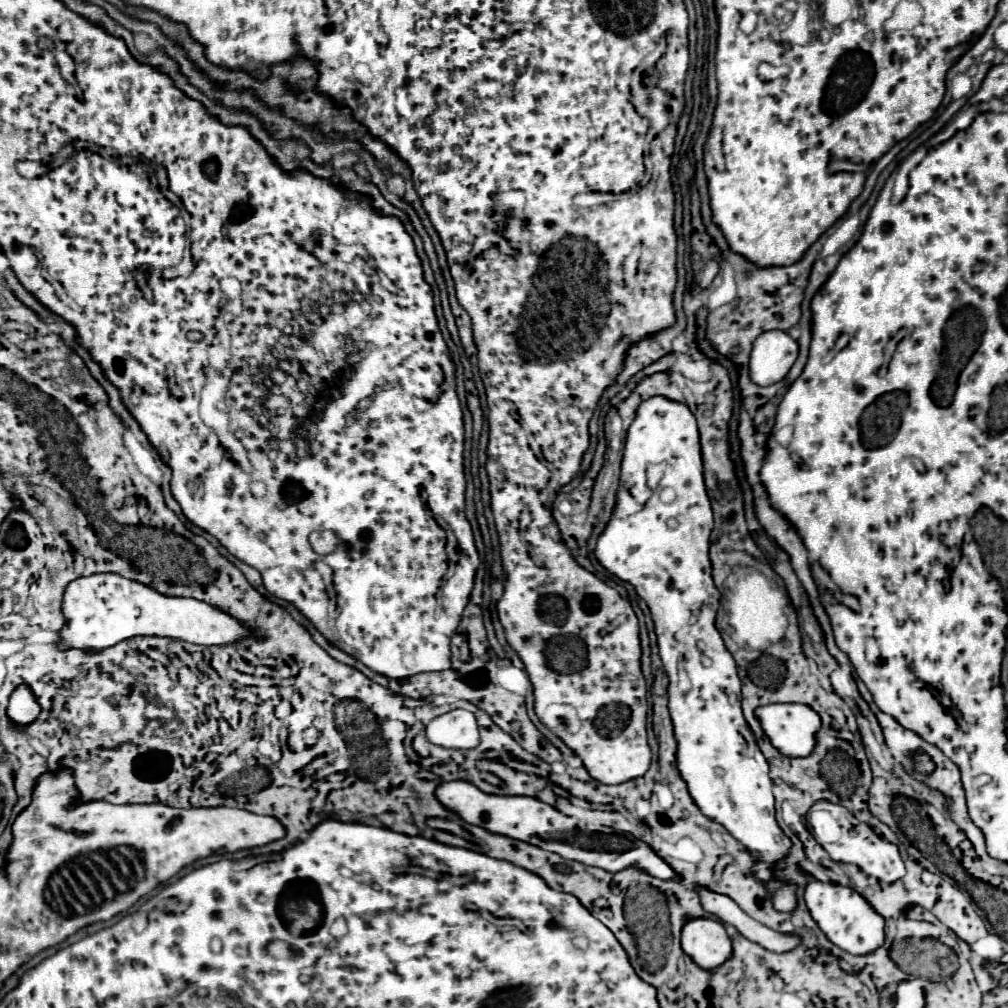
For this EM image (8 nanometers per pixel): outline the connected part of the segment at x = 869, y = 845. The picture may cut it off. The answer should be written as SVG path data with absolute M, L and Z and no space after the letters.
M818 801L808 811L808 823L814 831L816 841L832 855L834 861L840 863L854 863L858 865L866 875L876 877L886 883L894 883L906 875L904 861L900 859L898 847L882 837L878 837L866 823L858 821L848 809L842 805L834 805L830 801Z

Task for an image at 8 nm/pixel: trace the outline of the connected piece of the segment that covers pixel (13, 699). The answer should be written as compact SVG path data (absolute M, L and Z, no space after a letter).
M26 685L14 689L14 693L10 695L8 717L18 725L28 725L38 717L38 713L40 713L40 705L36 703L32 691Z

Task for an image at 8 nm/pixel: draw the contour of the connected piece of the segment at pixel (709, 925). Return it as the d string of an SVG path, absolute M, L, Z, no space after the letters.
M692 919L682 929L684 953L706 971L718 969L728 957L732 957L730 937L720 921Z

